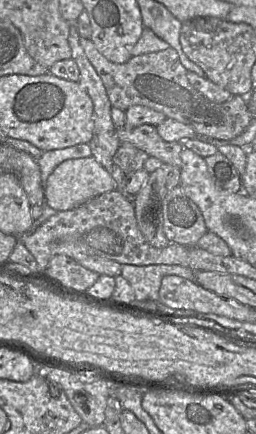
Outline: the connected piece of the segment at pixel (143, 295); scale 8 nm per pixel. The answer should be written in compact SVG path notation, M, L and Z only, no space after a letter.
M122 265L121 275L130 283L137 301L159 300L162 279L167 275L177 275L194 280L195 271L179 265Z

